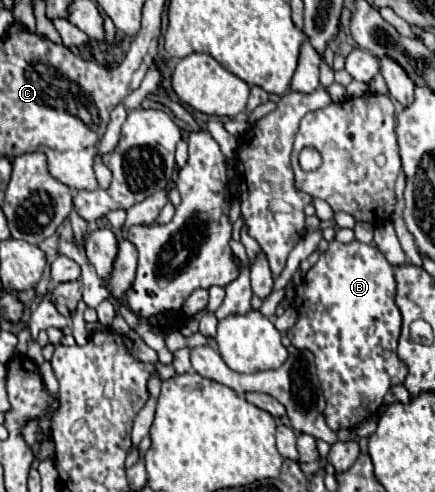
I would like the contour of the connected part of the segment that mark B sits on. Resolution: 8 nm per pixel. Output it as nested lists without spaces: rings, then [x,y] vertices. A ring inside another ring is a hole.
[[[330,241],[326,253],[320,255],[316,265],[310,267],[302,285],[296,287],[292,307],[298,311],[298,323],[288,331],[288,339],[298,349],[308,349],[316,357],[318,379],[324,389],[326,423],[338,429],[354,429],[358,423],[368,419],[384,403],[384,395],[392,385],[398,385],[408,375],[406,365],[396,355],[398,335],[402,327],[402,315],[394,303],[396,279],[394,267],[384,261],[384,255],[374,247],[360,241],[340,243]]]

